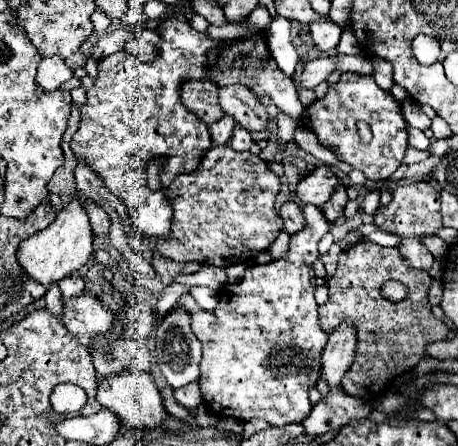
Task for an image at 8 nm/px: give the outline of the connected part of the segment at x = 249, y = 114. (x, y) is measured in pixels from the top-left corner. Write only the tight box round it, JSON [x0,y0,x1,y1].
[218,85,268,131]

